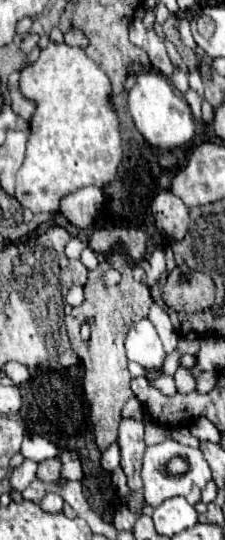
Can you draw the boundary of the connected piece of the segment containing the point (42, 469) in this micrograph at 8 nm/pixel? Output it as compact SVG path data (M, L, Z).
M43 460L39 464L39 470L37 470L37 478L43 480L43 482L59 482L61 474L59 474L59 460Z

